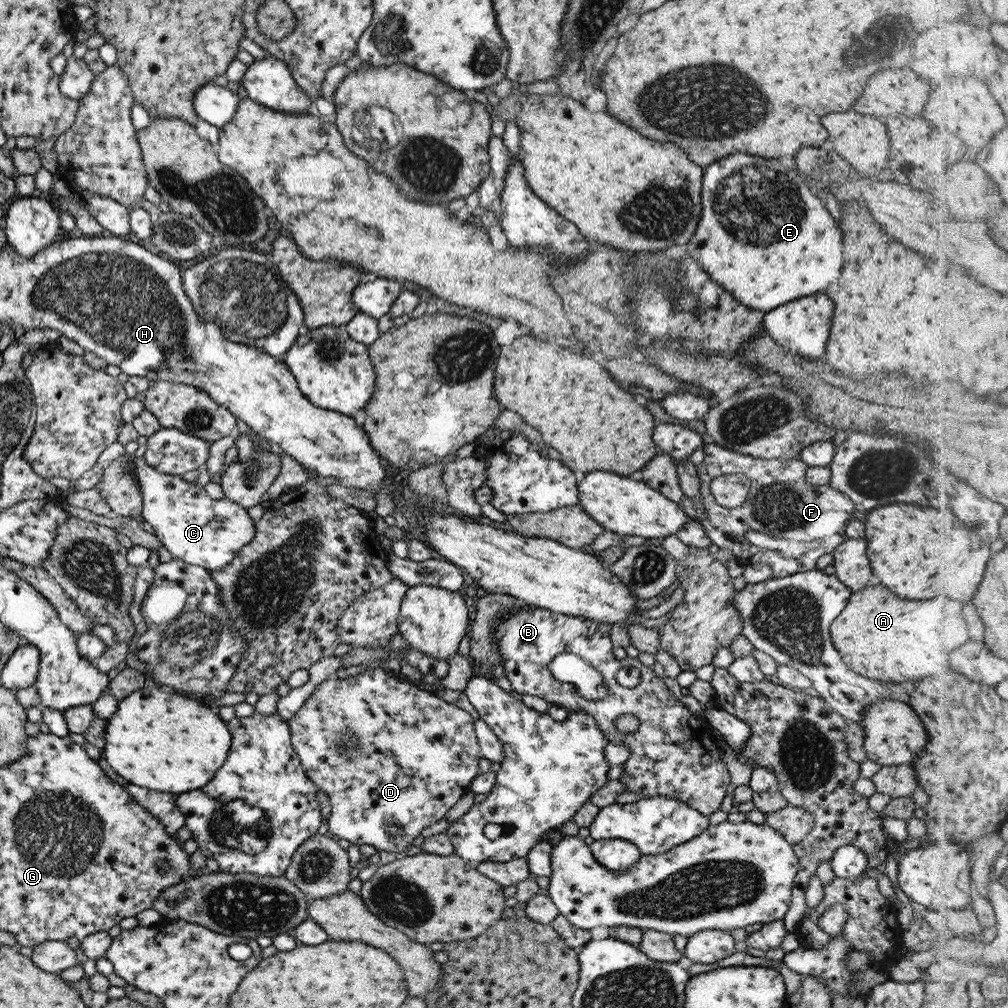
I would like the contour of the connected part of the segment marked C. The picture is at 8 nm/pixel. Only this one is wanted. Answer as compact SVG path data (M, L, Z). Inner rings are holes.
M143 457L132 458L132 474L142 502L140 515L151 525L153 534L172 558L211 572L230 564L239 549L253 538L254 522L247 515L246 508L236 502L225 497L219 500L211 498L201 485L159 472L149 466Z

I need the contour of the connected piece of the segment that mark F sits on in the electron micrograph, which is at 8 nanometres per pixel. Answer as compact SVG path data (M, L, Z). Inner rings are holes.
M715 443L703 445L703 450L703 460L699 466L696 467L696 473L698 474L698 497L704 510L704 519L699 523L703 527L710 542L715 544L719 549L731 550L733 556L739 559L739 564L744 566L768 564L772 572L771 577L783 577L797 572L807 572L815 568L815 560L821 556L821 554L831 553L840 542L846 539L844 528L845 524L852 519L851 514L853 514L854 504L848 496L837 492L837 490L831 488L829 485L810 485L809 481L805 478L807 466L799 459L763 460L724 449L722 446ZM730 473L745 475L749 479L747 496L743 504L740 504L737 508L719 506L710 493L709 483L711 479L719 475L729 475ZM749 531L765 533L773 538L803 541L808 544L808 549L800 558L783 558L776 550L767 550L766 548L753 545L750 541L747 541L745 536Z

